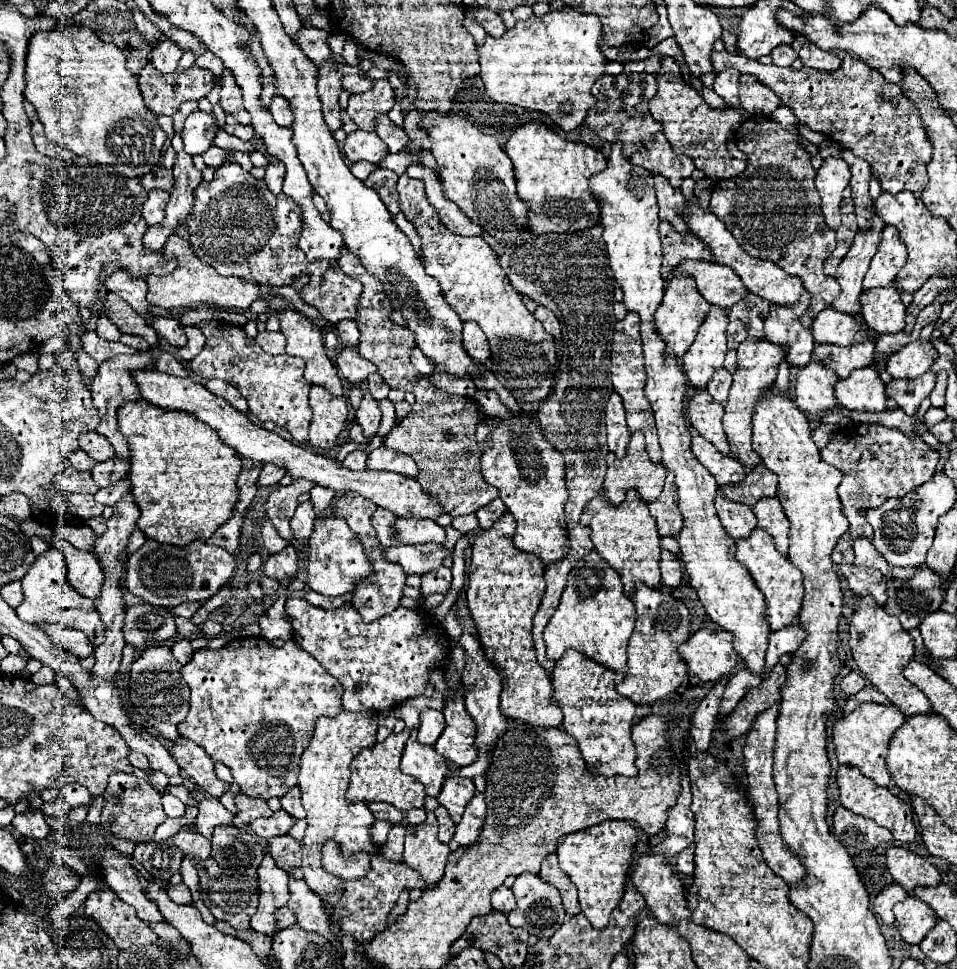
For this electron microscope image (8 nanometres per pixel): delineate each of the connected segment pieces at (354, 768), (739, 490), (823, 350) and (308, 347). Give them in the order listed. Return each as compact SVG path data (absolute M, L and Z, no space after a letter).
M407 725L401 733L391 733L385 741L371 745L369 749L363 749L351 763L351 785L349 785L349 801L385 801L395 805L401 811L407 811L411 807L423 807L425 803L425 789L419 785L417 779L411 775L405 775L399 771L399 761L403 755L405 741L411 733L413 725Z
M757 465L751 473L747 473L745 481L737 485L721 485L719 493L731 501L753 507L763 497L775 497L777 493L777 475L765 469L765 465Z
M873 341L855 343L855 345L847 345L847 347L819 343L819 345L815 345L815 351L811 357L821 361L827 369L835 371L839 375L839 379L845 379L845 377L849 377L851 371L871 365L873 347L875 347Z
M287 309L279 313L281 331L287 337L287 353L305 361L305 379L311 385L325 387L331 395L341 397L343 387L337 369L327 357L323 333L301 313Z

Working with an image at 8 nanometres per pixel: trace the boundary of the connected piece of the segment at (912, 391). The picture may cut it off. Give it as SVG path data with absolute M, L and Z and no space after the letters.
M927 371L925 375L905 381L905 385L901 385L899 379L893 379L891 383L887 383L887 397L895 399L897 405L907 413L907 415L915 415L921 401L925 397L929 397L929 393L935 387L935 373Z

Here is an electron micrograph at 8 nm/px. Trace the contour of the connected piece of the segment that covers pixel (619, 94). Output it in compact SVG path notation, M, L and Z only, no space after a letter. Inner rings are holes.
M621 73L621 75L603 75L595 81L593 95L597 103L589 109L585 125L591 127L597 135L607 141L621 139L625 157L631 157L637 151L645 151L645 139L663 131L663 125L653 119L649 111L643 111L641 105L649 105L655 95L655 75L649 73ZM599 85L599 87L595 87Z

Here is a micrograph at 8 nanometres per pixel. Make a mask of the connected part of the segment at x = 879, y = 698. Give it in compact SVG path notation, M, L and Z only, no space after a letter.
M867 685L867 687L863 687L859 693L855 693L853 697L847 699L847 705L845 705L845 709L843 709L843 715L849 715L857 705L861 705L863 702L875 702L887 705L889 700L884 695L881 695L873 685Z

